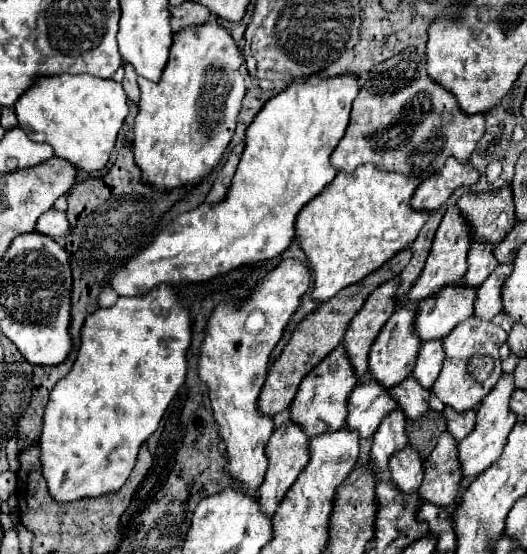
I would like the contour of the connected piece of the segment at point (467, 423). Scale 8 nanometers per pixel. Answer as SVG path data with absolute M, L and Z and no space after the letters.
M445 407L443 415L447 417L447 431L457 439L465 439L465 435L469 435L475 427L475 411L455 411L453 407Z

